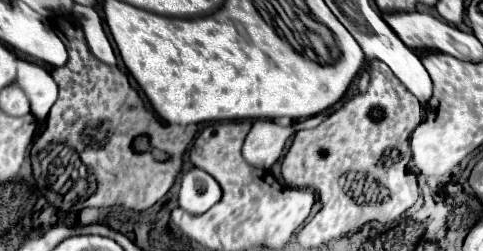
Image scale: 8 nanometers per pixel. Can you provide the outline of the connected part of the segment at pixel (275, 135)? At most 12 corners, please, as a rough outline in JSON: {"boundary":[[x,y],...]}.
{"boundary":[[329,117],[279,126],[255,120],[243,142],[243,158],[269,170],[297,130],[313,128]]}

